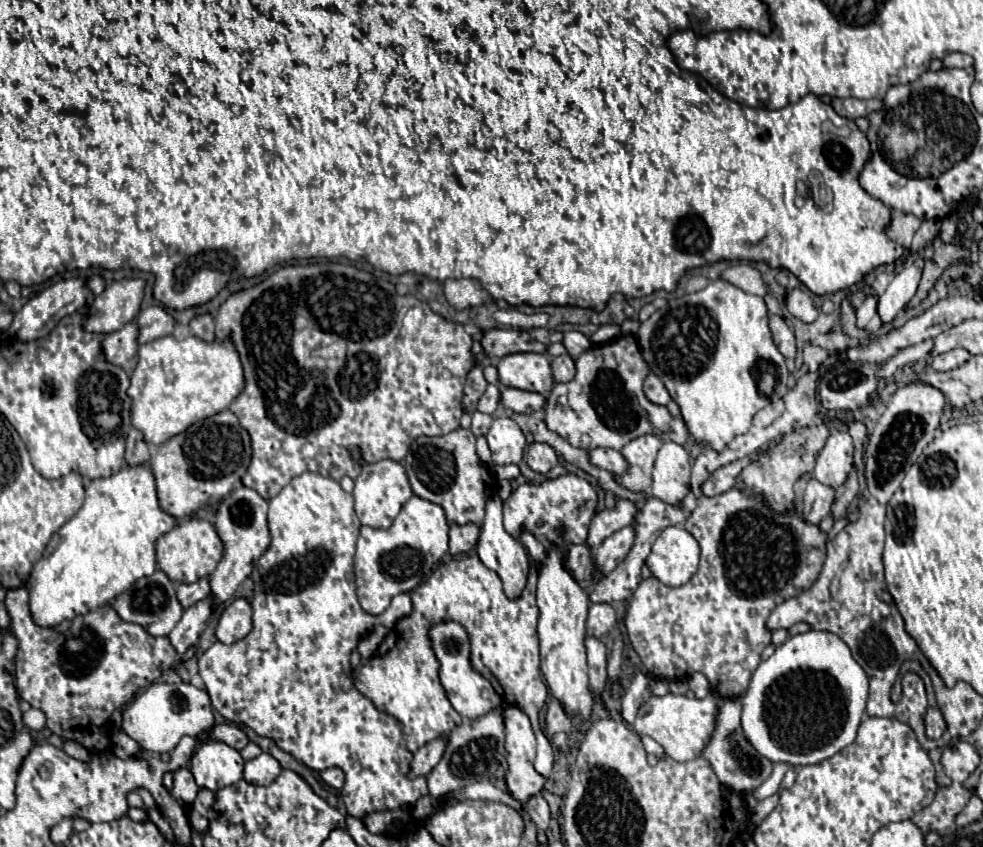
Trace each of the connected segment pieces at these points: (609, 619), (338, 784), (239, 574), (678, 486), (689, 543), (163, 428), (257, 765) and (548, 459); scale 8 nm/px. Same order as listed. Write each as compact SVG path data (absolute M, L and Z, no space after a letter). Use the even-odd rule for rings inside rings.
M590 604L588 620L586 620L588 634L596 638L604 638L614 626L616 626L616 612L610 604Z
M328 768L328 770L322 770L320 772L320 778L330 786L330 788L336 788L340 790L344 786L344 772L340 768Z
M240 486L232 490L228 498L222 500L216 512L216 532L224 538L224 558L218 562L216 570L210 574L210 588L214 604L218 606L222 600L230 600L236 588L252 574L254 562L268 550L270 546L270 530L268 530L268 502L252 488Z
M664 440L654 464L652 494L668 504L680 502L688 494L690 468L688 452L680 444Z
M670 526L652 544L646 566L666 586L682 586L696 574L698 556L700 546L694 536L684 528Z
M164 336L142 344L138 354L140 360L128 388L128 396L132 398L132 426L144 430L144 438L150 444L162 444L198 420L228 410L244 388L244 372L232 340L206 342L198 336L186 336L182 340Z
M260 754L258 758L248 760L244 764L244 780L254 784L254 786L268 786L268 784L272 784L278 778L280 772L282 772L282 766L270 754Z
M534 442L534 444L528 446L526 462L528 462L528 466L530 466L534 472L546 474L552 466L558 464L558 456L556 456L556 452L554 452L552 446L548 446L548 444L540 444L540 442Z

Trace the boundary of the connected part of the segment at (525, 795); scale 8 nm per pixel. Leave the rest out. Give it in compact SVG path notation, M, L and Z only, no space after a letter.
M504 706L502 718L504 718L504 734L506 734L504 746L506 746L506 764L508 764L504 782L506 782L506 788L508 788L508 794L524 806L530 796L534 796L542 790L542 786L546 784L546 778L542 774L538 774L532 766L534 756L536 756L536 738L532 734L532 726L530 726L528 716L514 706Z

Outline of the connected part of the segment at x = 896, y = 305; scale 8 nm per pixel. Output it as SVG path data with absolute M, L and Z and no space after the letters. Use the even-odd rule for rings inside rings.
M916 256L910 264L906 264L894 276L894 280L886 288L886 292L878 298L878 314L880 314L884 324L894 320L898 310L906 308L906 304L914 296L918 282L920 282L920 276L922 276L922 264L924 264L924 258Z

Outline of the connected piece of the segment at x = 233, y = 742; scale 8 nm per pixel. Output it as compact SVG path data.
M218 724L210 730L210 738L212 740L220 740L236 750L242 750L250 740L246 736L246 732L242 728L238 728L236 724Z

